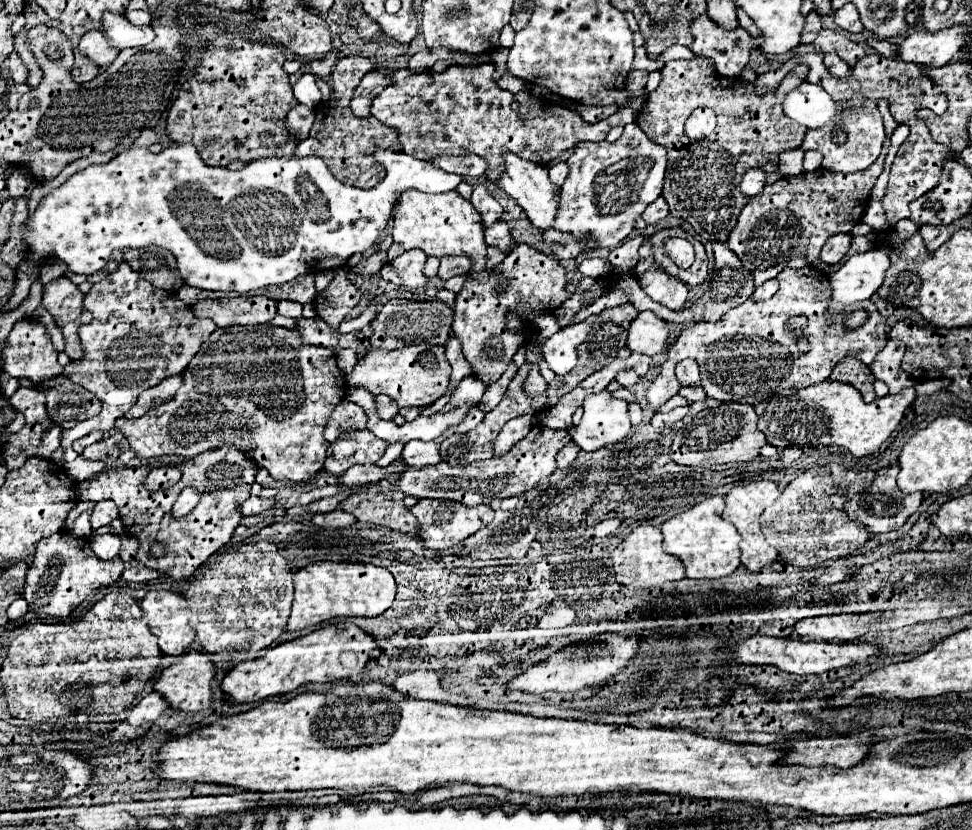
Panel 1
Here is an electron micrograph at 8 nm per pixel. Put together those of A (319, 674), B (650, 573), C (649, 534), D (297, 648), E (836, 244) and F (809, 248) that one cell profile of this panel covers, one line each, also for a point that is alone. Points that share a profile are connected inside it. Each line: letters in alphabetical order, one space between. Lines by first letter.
A D
B C
E
F

